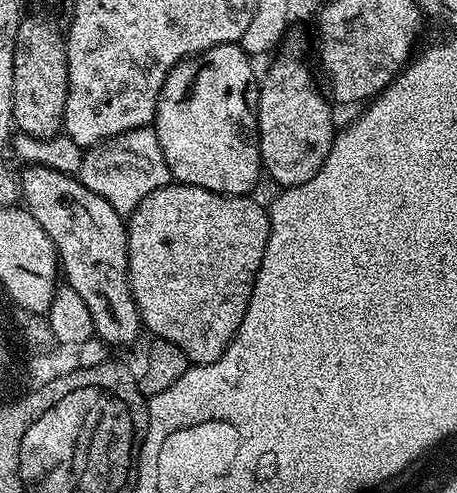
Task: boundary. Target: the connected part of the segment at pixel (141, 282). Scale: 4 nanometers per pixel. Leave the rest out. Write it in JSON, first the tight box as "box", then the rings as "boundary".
{"box":[126,184,271,366],"boundary":[[[168,184],[145,196],[126,219],[127,275],[146,333],[177,344],[188,363],[204,366],[215,362],[233,340],[237,328],[241,328],[241,320],[245,320],[271,231],[268,207],[253,199]]]}

